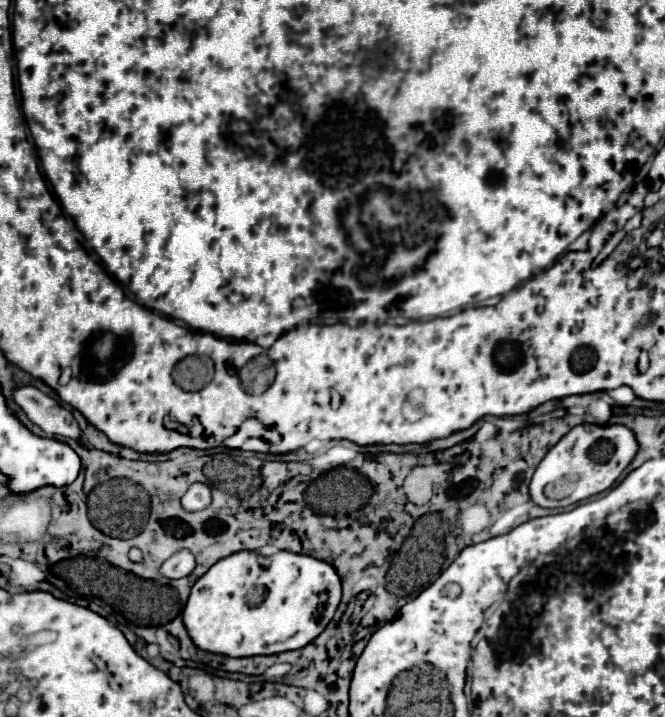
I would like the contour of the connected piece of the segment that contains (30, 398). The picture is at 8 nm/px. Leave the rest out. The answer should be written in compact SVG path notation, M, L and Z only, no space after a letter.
M31 384L15 386L11 392L13 400L21 410L27 414L27 418L37 424L47 434L59 434L69 438L79 438L83 442L81 430L73 418L73 414L65 408L61 408L53 398L49 398L45 392Z

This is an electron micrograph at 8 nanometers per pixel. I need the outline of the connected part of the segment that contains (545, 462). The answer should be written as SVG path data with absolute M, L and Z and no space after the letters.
M621 424L573 426L541 460L529 484L531 500L543 508L565 508L609 490L639 450L635 434Z

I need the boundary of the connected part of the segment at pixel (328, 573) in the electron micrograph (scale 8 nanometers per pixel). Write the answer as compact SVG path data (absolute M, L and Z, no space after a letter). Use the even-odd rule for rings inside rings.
M281 550L273 556L259 556L257 552L235 552L233 556L215 562L191 588L191 596L183 610L183 622L197 644L197 648L225 654L225 656L259 656L259 654L279 654L285 650L297 650L313 642L333 618L341 600L341 578L337 570L317 560L309 554L293 554ZM255 586L265 586L267 596L261 604L249 606L247 592Z

